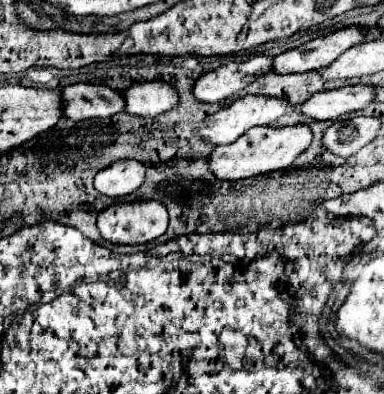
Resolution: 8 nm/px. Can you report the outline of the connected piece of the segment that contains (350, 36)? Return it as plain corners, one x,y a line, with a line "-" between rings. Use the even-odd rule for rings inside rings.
352,25
330,35
316,37
296,49
274,57
274,73
306,73
328,67
344,51
366,41
366,29

